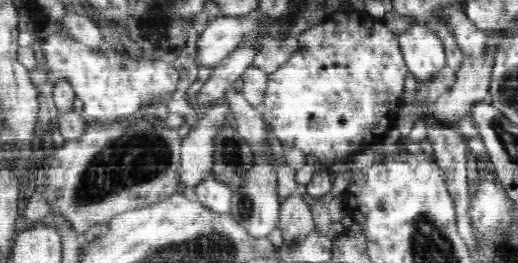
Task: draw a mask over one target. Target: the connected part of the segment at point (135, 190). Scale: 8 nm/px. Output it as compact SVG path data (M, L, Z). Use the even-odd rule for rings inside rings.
M145 112L109 126L88 126L82 139L66 140L49 163L46 199L50 213L62 215L82 237L90 227L110 223L115 215L177 194L181 141L177 131Z

